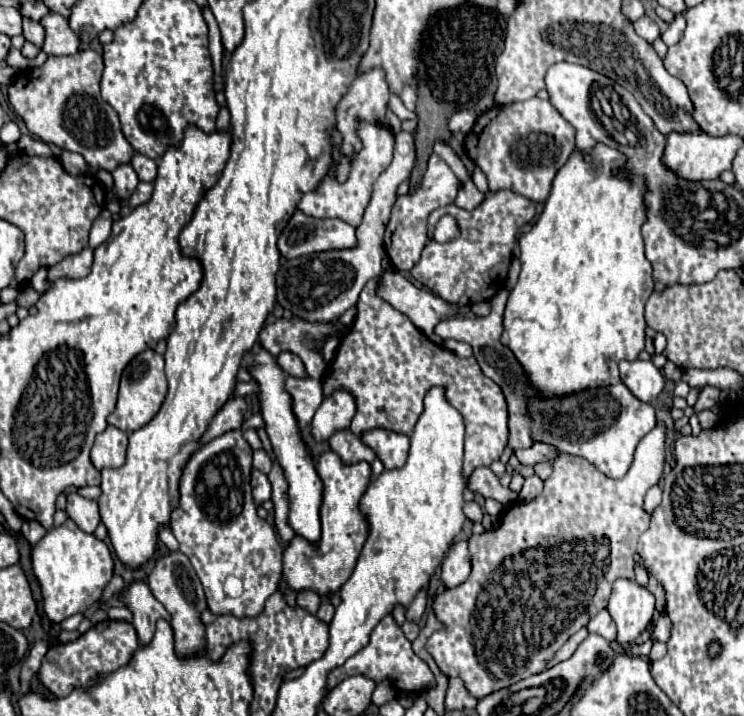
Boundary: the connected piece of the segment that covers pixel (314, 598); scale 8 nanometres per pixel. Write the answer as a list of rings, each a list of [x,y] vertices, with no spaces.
[[[313,591],[303,592],[300,593],[299,596],[297,596],[297,605],[305,608],[312,614],[317,613],[320,603],[321,603],[320,597],[318,596],[317,593]]]

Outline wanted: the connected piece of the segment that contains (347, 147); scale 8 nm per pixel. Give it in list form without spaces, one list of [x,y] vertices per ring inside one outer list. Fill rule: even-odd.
[[[373,68],[373,70],[357,74],[349,92],[337,104],[337,128],[343,132],[343,154],[345,154],[343,162],[337,166],[339,180],[347,178],[347,164],[349,164],[347,158],[351,156],[351,152],[355,152],[355,148],[359,148],[359,140],[355,140],[355,120],[385,122],[387,100],[389,100],[389,84],[387,84],[387,78],[385,78],[385,70],[383,68]]]

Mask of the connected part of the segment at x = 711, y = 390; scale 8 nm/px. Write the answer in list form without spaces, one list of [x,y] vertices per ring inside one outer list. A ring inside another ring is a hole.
[[[705,386],[700,392],[694,408],[696,412],[702,410],[710,410],[716,403],[718,403],[720,390],[713,386]]]

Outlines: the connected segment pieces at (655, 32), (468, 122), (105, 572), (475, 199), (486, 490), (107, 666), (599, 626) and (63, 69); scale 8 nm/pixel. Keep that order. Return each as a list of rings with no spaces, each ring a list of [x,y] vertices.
[[[643,16],[641,20],[637,20],[633,26],[635,26],[635,32],[637,32],[643,40],[647,40],[649,44],[653,44],[653,42],[661,36],[657,22],[651,20],[651,18],[647,18],[647,16]]]
[[[471,110],[455,112],[455,114],[449,118],[449,130],[451,130],[453,134],[457,134],[457,132],[465,132],[465,134],[467,134],[467,132],[473,128],[475,120],[477,120],[477,114],[471,112]]]
[[[73,520],[51,528],[33,546],[33,572],[41,584],[43,610],[47,618],[51,622],[63,622],[65,618],[77,612],[85,612],[89,606],[93,606],[111,580],[113,566],[115,564],[109,546],[95,534],[79,530]]]
[[[467,180],[465,184],[461,184],[461,188],[459,188],[459,194],[457,194],[457,200],[455,200],[455,204],[459,206],[459,208],[463,208],[463,210],[473,210],[473,208],[477,208],[481,202],[483,202],[483,194],[477,190],[477,186],[473,184],[473,180]]]
[[[481,466],[481,468],[473,470],[473,474],[469,476],[469,490],[479,492],[485,498],[495,498],[501,504],[507,504],[507,502],[511,502],[511,500],[517,498],[511,488],[503,488],[499,484],[497,476],[487,466]]]
[[[107,618],[107,620],[91,626],[77,640],[51,646],[41,660],[39,680],[51,694],[55,694],[57,698],[63,698],[73,688],[79,688],[83,684],[91,684],[91,680],[97,674],[115,672],[115,668],[121,668],[123,664],[127,664],[127,660],[131,660],[131,652],[135,652],[137,646],[139,646],[137,632],[129,622],[119,622],[119,620]]]
[[[601,610],[597,616],[593,616],[591,620],[589,620],[589,632],[595,632],[595,634],[601,634],[605,640],[609,640],[609,642],[613,642],[615,640],[615,636],[617,636],[617,628],[615,628],[615,622],[613,622],[613,618],[609,616],[609,612],[607,610]]]
[[[83,48],[71,56],[49,56],[43,66],[17,72],[7,92],[11,108],[25,120],[33,136],[61,150],[81,154],[93,174],[101,168],[113,172],[133,156],[133,148],[121,132],[117,112],[99,94],[101,74],[103,58],[95,50]]]

